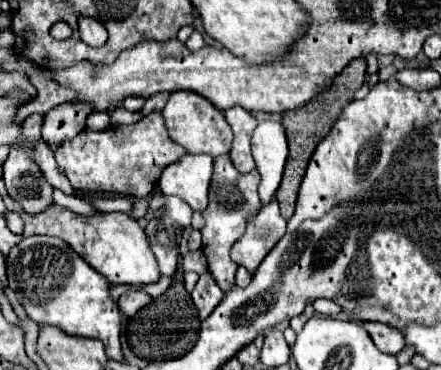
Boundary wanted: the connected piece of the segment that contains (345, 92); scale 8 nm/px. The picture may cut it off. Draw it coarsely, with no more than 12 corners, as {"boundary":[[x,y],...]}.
{"boundary":[[353,59],[301,109],[283,113],[289,159],[275,199],[291,219],[319,141],[365,83]]}

